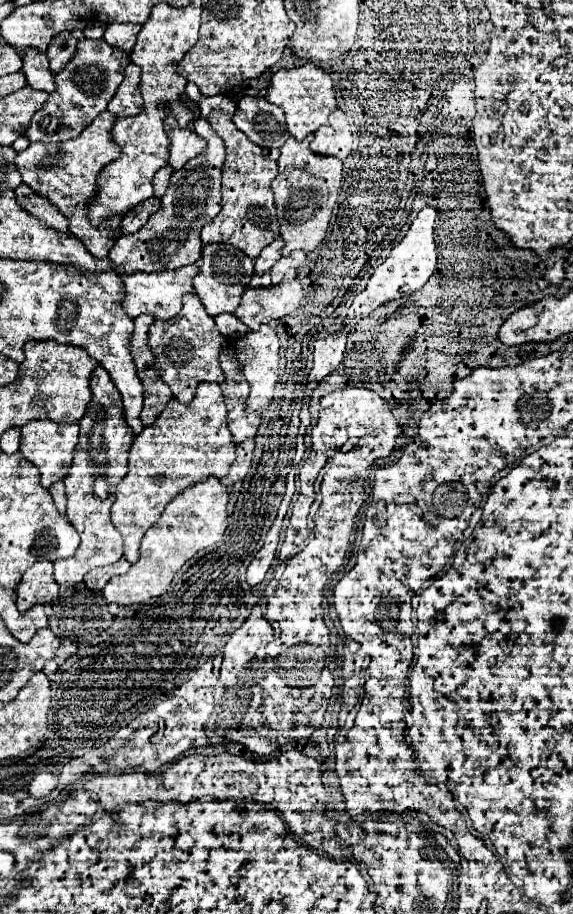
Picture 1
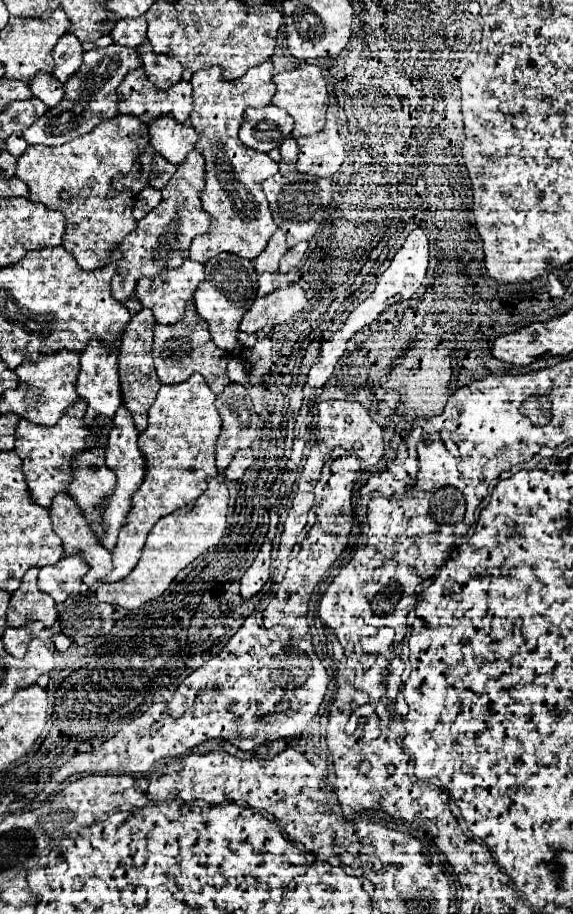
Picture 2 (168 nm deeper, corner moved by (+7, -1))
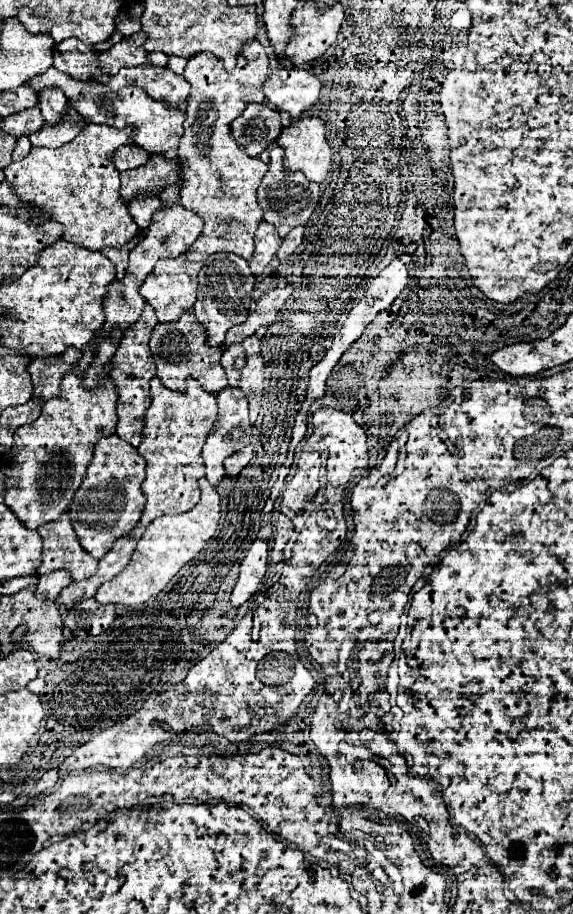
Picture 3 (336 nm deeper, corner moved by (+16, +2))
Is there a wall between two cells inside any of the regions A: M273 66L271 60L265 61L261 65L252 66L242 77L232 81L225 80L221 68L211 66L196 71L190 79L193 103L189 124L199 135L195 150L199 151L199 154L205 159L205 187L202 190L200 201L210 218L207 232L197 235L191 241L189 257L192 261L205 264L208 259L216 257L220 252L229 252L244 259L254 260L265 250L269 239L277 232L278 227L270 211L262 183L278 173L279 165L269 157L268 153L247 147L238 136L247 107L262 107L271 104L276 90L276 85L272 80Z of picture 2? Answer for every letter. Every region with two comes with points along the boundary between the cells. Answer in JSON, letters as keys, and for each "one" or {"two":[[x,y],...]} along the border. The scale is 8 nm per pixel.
{"A":"one"}

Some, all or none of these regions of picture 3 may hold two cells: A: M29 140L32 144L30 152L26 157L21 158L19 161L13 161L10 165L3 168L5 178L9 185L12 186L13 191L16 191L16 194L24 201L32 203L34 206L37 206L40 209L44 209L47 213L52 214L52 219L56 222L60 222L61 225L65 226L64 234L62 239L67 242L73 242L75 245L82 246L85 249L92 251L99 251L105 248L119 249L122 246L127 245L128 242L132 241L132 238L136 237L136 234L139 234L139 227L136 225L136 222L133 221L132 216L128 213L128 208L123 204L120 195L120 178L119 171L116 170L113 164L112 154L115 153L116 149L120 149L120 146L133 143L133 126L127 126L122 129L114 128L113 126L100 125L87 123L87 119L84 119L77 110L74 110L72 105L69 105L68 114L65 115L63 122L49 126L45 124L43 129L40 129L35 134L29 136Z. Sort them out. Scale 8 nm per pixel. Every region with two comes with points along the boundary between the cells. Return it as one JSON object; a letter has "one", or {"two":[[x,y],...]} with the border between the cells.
{"A":{"two":[[87,123],[79,133],[64,145],[55,148],[33,147]]}}

